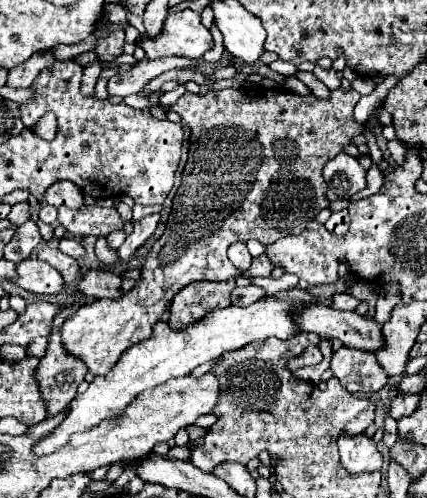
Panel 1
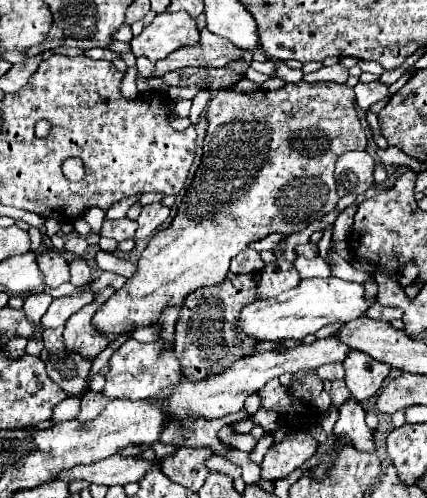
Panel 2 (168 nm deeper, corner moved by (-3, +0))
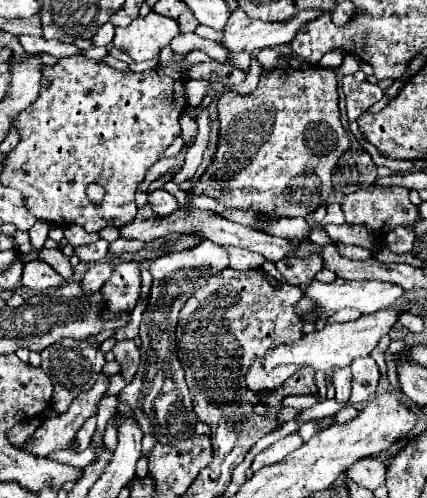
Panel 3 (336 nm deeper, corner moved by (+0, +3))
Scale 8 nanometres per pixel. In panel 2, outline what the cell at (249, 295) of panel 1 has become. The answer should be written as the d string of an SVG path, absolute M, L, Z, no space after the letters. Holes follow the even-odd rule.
M276 259L274 263L266 265L262 271L264 271L264 275L262 275L262 281L258 287L258 293L262 295L262 299L284 293L290 287L296 287L300 283L300 275L298 275L294 263L288 259Z

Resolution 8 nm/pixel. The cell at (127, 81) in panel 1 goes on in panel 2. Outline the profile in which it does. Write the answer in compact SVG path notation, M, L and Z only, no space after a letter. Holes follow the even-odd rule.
M202 31L200 41L194 47L180 47L166 59L156 63L156 75L164 77L168 71L182 67L224 67L242 59L244 51L238 51L228 39L222 39L210 31Z

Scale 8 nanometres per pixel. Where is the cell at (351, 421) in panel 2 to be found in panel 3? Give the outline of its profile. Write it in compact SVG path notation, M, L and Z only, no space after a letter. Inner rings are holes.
M337 368L333 374L333 384L335 384L335 400L345 406L351 398L351 370L349 368Z

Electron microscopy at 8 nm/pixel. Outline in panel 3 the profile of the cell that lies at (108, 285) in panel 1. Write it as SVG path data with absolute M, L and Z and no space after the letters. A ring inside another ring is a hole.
M41 248L39 250L39 258L41 260L45 260L47 264L51 264L65 280L69 280L69 278L73 278L73 274L75 274L75 270L73 270L73 266L71 266L71 262L69 262L69 258L67 256L63 256L63 252L59 250L59 248L53 248L53 250L47 250L47 248Z

